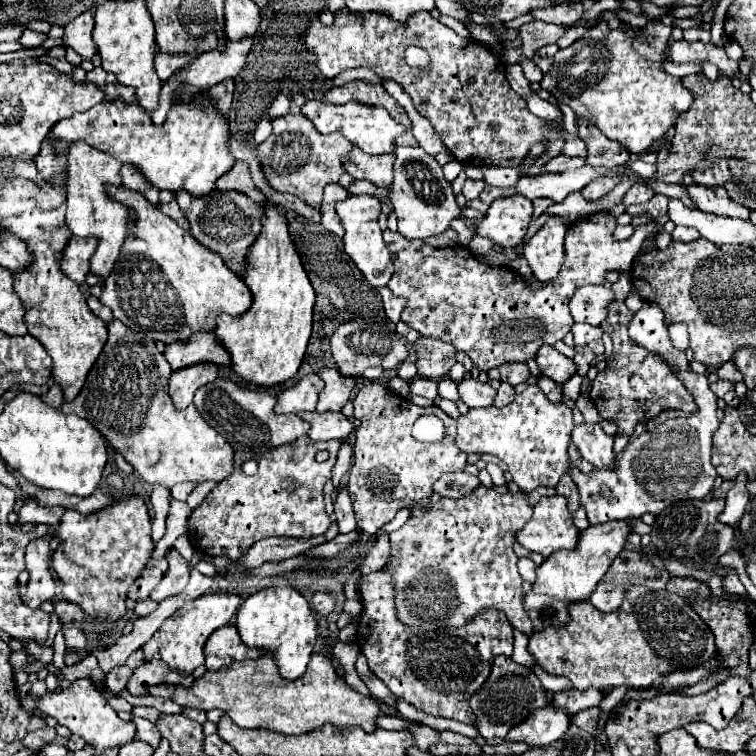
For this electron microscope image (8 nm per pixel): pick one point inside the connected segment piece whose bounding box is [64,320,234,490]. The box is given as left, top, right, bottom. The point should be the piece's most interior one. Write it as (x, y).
(126, 397)

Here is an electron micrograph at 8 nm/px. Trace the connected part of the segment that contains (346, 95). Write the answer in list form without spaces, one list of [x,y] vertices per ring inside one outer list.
[[[350,82],[346,86],[332,88],[326,94],[326,100],[330,104],[360,102],[360,104],[366,104],[366,106],[382,106],[382,108],[386,108],[388,114],[406,128],[404,134],[396,138],[394,146],[416,146],[416,138],[412,136],[412,124],[410,124],[410,118],[408,118],[406,110],[402,106],[398,106],[396,100],[382,86],[374,86],[374,84],[368,84],[368,82]]]

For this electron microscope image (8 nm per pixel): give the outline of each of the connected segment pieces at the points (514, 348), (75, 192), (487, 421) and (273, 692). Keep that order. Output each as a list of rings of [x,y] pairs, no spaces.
[[[608,214],[576,222],[568,228],[564,240],[564,262],[560,272],[542,290],[530,290],[522,278],[506,266],[488,266],[478,262],[464,246],[434,248],[420,240],[402,240],[398,232],[384,230],[394,260],[394,274],[388,288],[408,300],[402,320],[428,338],[438,338],[466,352],[480,370],[498,368],[504,362],[526,362],[542,344],[562,340],[574,320],[568,302],[576,288],[584,284],[602,284],[608,270],[628,272],[632,256],[642,250],[642,244],[660,232],[658,222],[646,222],[622,242],[612,238],[616,220]]]
[[[76,142],[68,150],[68,210],[66,210],[66,226],[74,236],[98,238],[96,252],[90,260],[90,274],[100,278],[100,284],[110,276],[114,262],[118,258],[120,246],[126,240],[126,218],[128,208],[114,198],[108,196],[108,186],[122,186],[120,182],[120,162],[112,160],[112,156],[104,156],[104,152],[96,152],[96,148]]]
[[[528,386],[516,396],[506,408],[470,408],[468,414],[460,416],[456,432],[456,444],[466,454],[494,454],[508,464],[508,472],[514,482],[530,492],[542,486],[556,486],[560,476],[570,468],[568,464],[568,442],[574,428],[572,410],[566,404],[552,404],[538,386]]]
[[[320,652],[312,654],[308,670],[296,678],[282,678],[276,660],[272,654],[264,654],[256,660],[244,660],[230,664],[228,668],[220,668],[216,672],[208,670],[202,678],[198,678],[190,688],[184,686],[156,686],[152,690],[154,696],[172,694],[174,702],[186,708],[224,710],[240,728],[266,728],[286,736],[300,736],[320,730],[326,724],[336,728],[342,726],[360,726],[364,732],[374,732],[376,720],[384,716],[380,706],[354,688],[350,688],[344,678],[336,672],[332,658]]]

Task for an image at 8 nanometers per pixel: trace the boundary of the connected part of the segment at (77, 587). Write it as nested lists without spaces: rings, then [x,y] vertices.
[[[130,496],[124,502],[116,502],[106,510],[100,510],[90,516],[82,516],[76,510],[66,510],[64,520],[58,526],[58,538],[60,546],[54,550],[52,558],[52,568],[58,574],[62,582],[62,598],[78,604],[88,616],[94,618],[94,632],[96,634],[106,634],[106,622],[118,622],[120,618],[126,616],[126,592],[130,584],[140,576],[140,572],[146,568],[146,562],[152,558],[154,552],[154,542],[150,538],[150,516],[148,508],[142,498]]]

